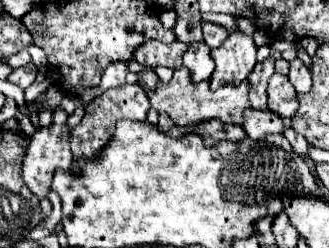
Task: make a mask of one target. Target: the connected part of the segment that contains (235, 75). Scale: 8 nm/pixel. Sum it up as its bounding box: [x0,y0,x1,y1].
[210,30,258,90]

